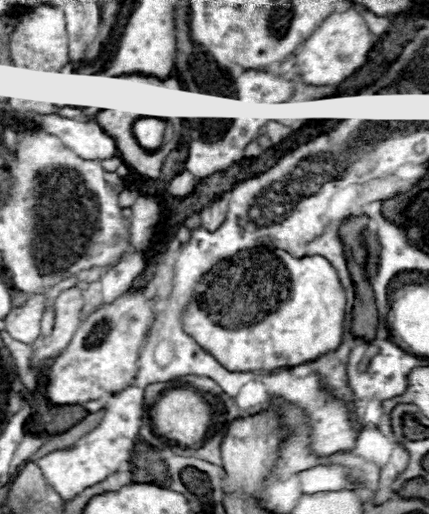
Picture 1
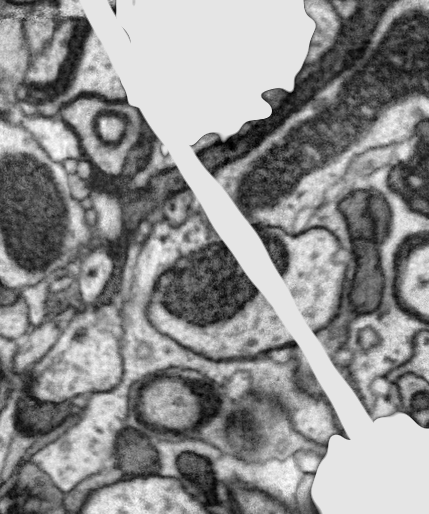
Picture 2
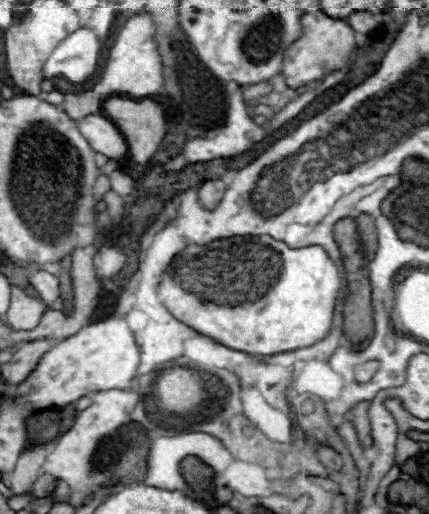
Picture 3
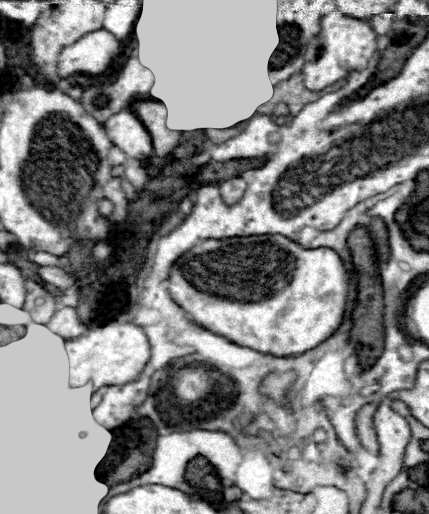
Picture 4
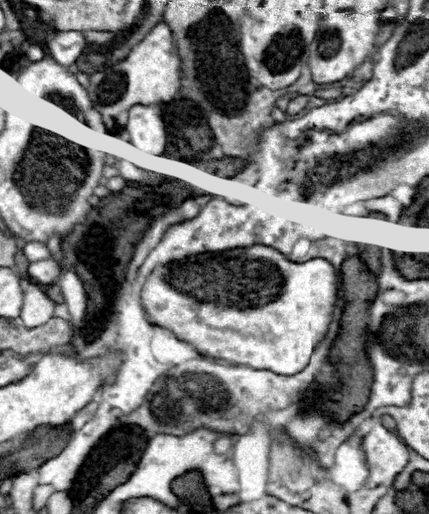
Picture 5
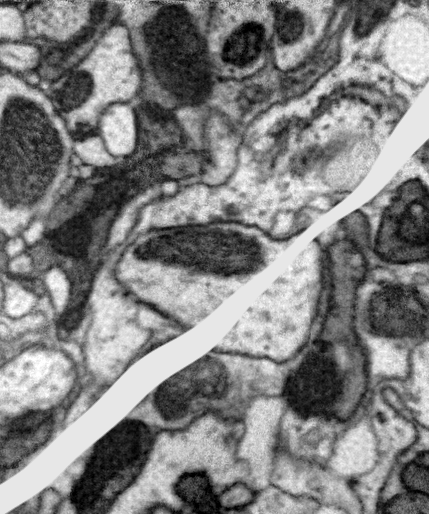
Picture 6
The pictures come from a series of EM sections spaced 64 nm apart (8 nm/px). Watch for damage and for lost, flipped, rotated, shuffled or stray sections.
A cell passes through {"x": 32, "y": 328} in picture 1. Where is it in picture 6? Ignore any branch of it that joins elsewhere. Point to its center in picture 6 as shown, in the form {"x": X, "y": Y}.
{"x": 18, "y": 301}

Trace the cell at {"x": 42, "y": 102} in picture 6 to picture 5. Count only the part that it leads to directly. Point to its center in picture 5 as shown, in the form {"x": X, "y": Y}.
{"x": 45, "y": 163}

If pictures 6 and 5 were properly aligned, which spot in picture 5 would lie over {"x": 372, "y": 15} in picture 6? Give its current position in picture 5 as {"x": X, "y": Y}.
{"x": 419, "y": 41}

